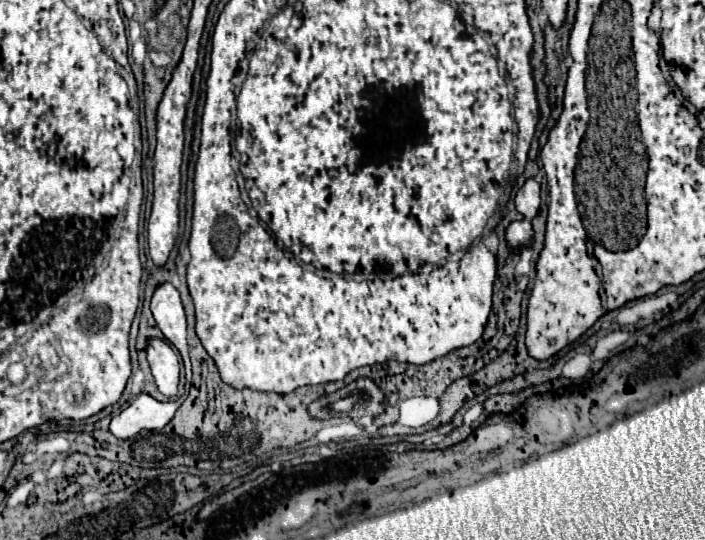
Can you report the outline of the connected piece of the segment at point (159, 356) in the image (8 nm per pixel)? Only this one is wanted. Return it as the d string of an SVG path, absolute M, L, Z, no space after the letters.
M150 340L148 342L148 362L152 368L154 380L158 384L158 390L168 398L176 396L180 364L178 364L174 350L164 340Z

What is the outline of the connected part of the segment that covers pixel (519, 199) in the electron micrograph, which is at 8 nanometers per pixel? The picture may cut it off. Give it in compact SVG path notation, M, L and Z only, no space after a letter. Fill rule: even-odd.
M526 180L524 188L516 194L516 208L526 220L532 220L540 208L540 186L536 180Z

